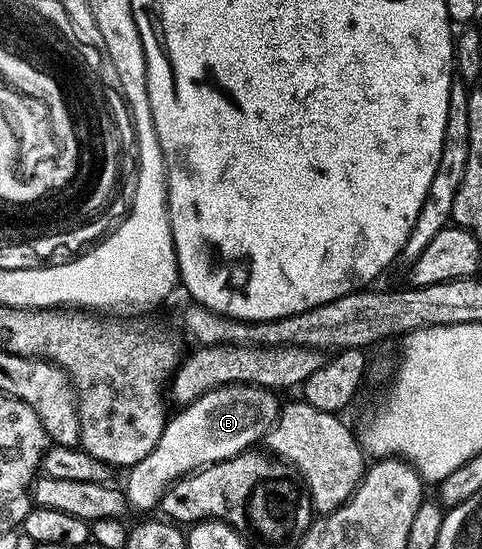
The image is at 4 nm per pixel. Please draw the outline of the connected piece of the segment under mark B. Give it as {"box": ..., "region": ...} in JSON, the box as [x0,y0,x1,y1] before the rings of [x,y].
{"box":[126,383,282,511],"region":[[[239,383],[211,391],[191,407],[181,410],[180,416],[169,418],[168,427],[158,441],[158,449],[138,466],[127,472],[126,499],[140,511],[156,511],[161,499],[171,487],[216,463],[228,462],[251,452],[256,442],[263,440],[278,423],[282,410],[281,396],[265,387]]]}

